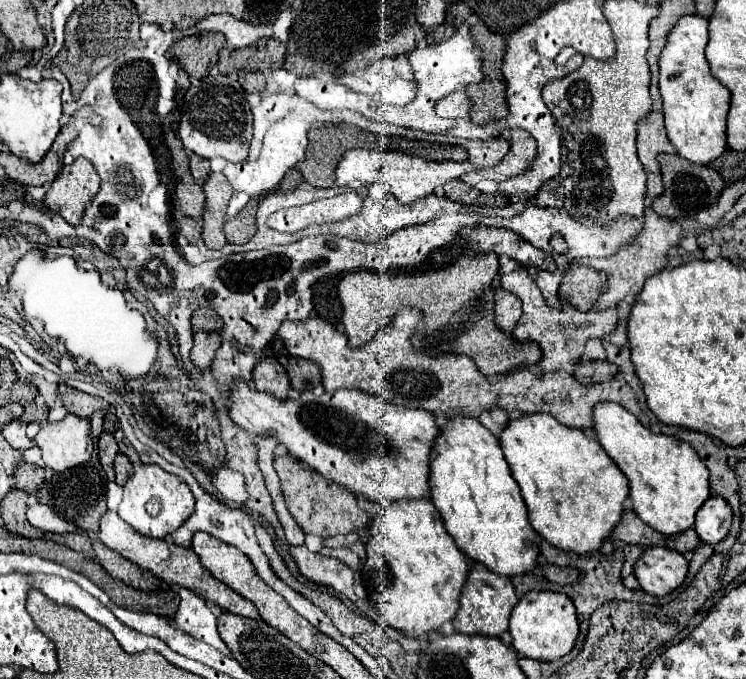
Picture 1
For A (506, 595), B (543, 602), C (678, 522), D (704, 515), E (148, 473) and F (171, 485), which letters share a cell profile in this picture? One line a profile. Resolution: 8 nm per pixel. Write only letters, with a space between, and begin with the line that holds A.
A
B
C
D
E F

